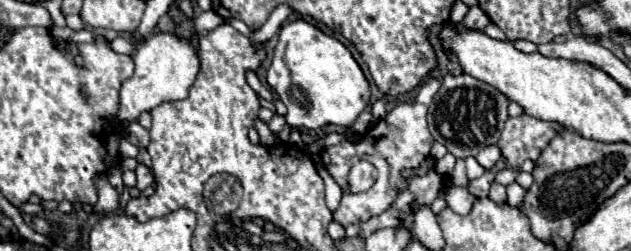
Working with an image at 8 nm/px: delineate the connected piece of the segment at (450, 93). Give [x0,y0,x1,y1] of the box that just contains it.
[428,73,508,159]

